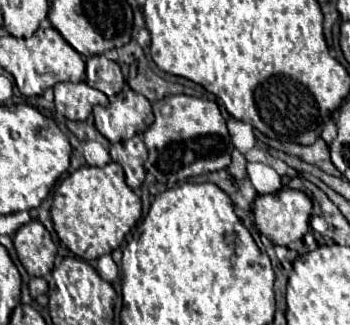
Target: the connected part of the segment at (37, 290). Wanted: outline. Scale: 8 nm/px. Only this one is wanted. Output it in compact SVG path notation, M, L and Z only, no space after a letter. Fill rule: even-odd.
M32 278L30 280L30 284L28 284L28 288L30 288L30 296L42 306L42 308L46 308L48 306L48 282L44 280L44 278Z

